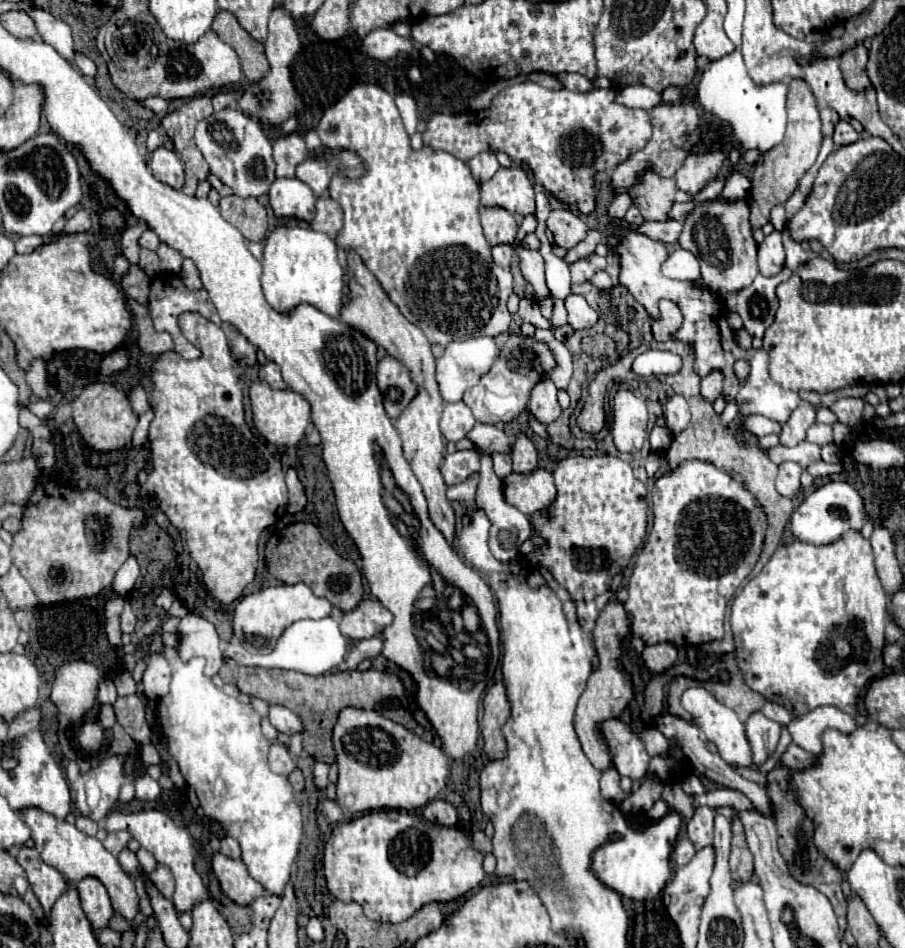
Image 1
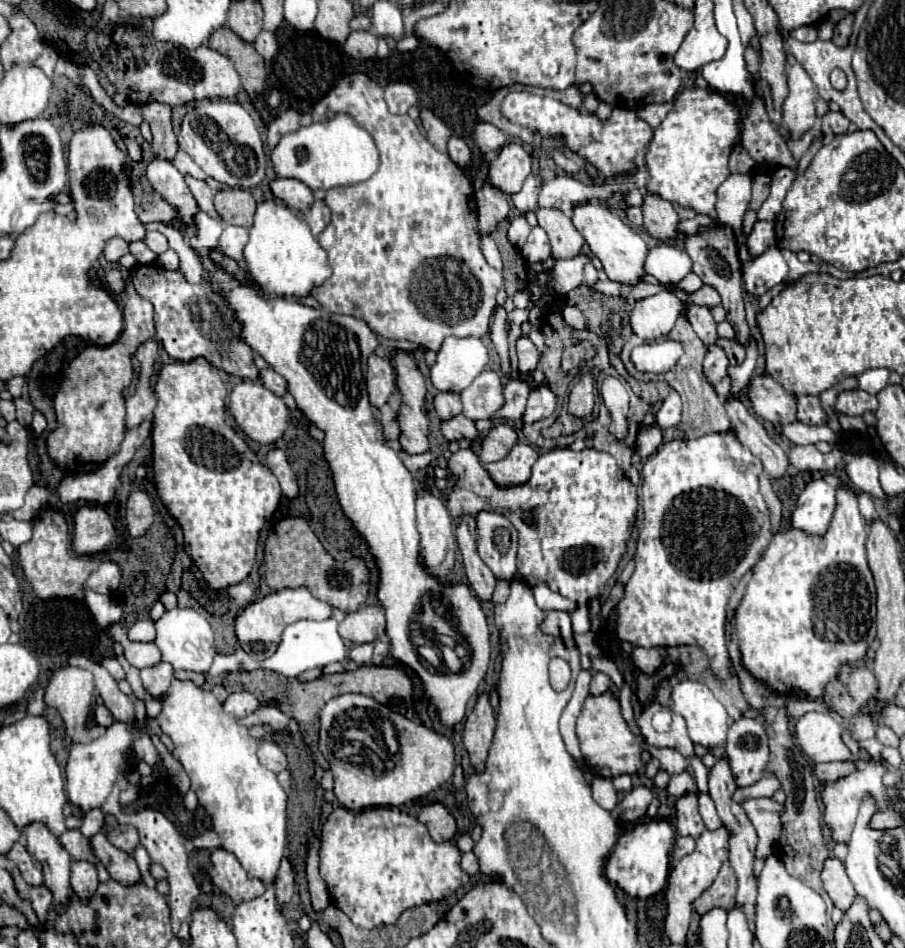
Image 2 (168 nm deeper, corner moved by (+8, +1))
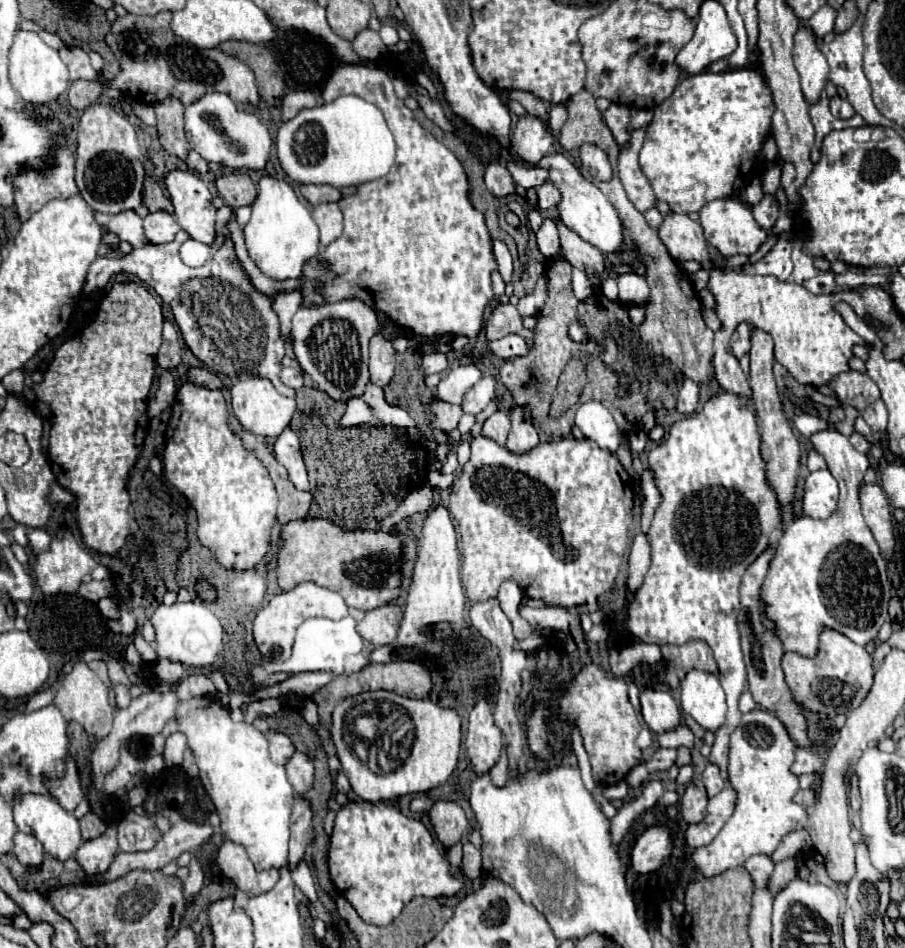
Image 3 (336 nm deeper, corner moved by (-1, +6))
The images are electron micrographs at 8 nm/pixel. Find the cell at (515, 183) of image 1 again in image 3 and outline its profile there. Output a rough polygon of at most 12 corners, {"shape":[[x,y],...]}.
{"shape":[[519,118],[511,148],[523,162],[537,164],[553,146],[545,124]]}

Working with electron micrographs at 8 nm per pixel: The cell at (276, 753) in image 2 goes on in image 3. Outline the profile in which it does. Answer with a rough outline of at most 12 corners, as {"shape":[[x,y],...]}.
{"shape":[[269,734],[269,754],[275,764],[287,764],[295,746],[285,734]]}

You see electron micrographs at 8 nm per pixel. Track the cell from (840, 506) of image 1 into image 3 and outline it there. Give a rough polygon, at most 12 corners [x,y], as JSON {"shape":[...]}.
{"shape":[[829,470],[807,476],[803,514],[829,518],[839,488]]}

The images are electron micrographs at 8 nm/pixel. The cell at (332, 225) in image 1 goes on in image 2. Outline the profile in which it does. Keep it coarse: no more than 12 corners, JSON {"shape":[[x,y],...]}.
{"shape":[[316,201],[304,215],[314,237],[330,223],[330,209]]}

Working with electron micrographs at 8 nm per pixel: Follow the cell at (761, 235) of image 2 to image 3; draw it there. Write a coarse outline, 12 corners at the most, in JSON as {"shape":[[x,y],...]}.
{"shape":[[763,196],[753,206],[755,222],[771,234],[779,204],[775,196]]}

